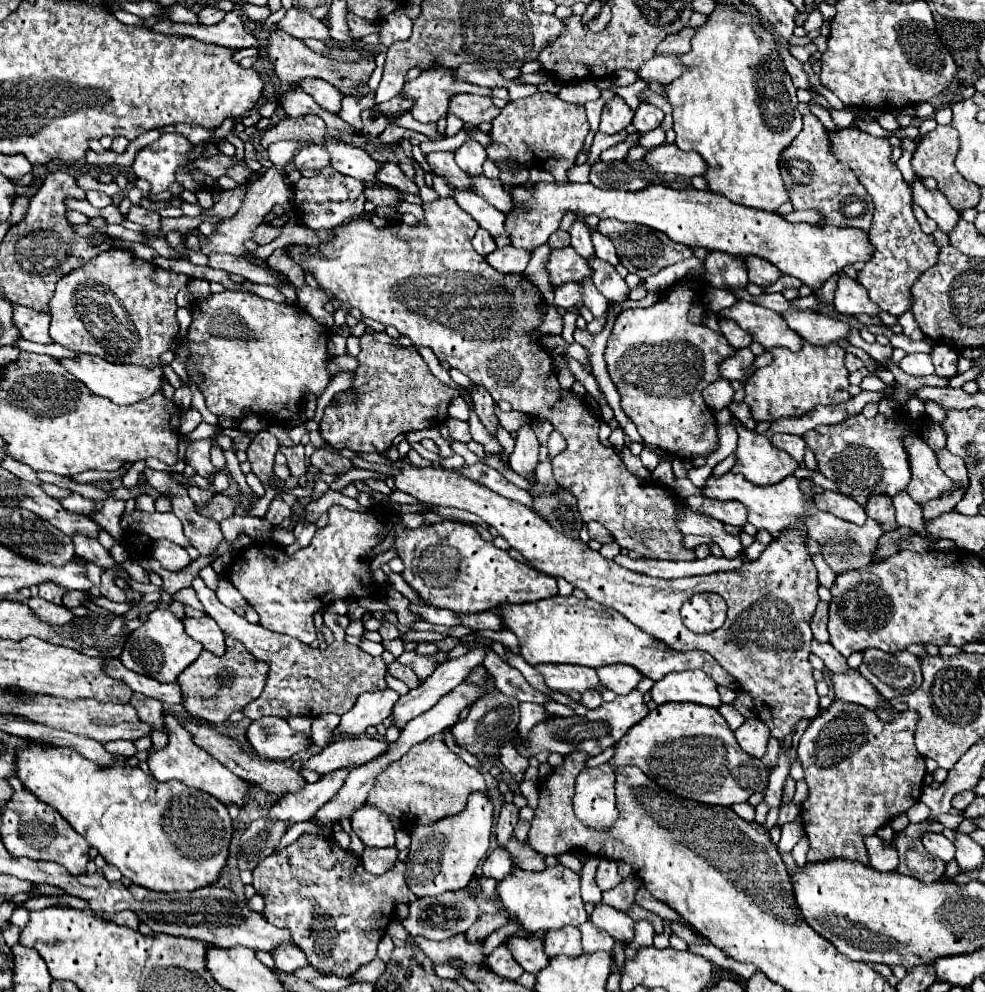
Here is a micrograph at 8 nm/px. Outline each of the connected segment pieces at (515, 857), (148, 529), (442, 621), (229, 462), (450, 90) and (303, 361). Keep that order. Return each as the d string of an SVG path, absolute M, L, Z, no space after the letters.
M515 836L509 838L509 842L505 844L505 850L511 854L511 860L517 868L521 870L531 870L531 872L541 872L547 868L545 864L545 856L541 856L539 852L533 850L531 844L527 842L519 842Z
M135 508L133 512L121 514L121 528L125 532L135 530L135 532L147 534L151 540L167 538L179 546L189 546L189 540L185 538L185 534L181 530L181 522L173 512L169 512L169 514L161 514L161 512L145 514L145 512Z
M413 603L409 605L409 610L432 624L447 627L462 625L462 621L458 618L457 614L451 610L438 609L432 606L418 606Z
M231 450L224 451L224 454L226 459L226 471L231 474L231 478L233 478L238 488L249 488L246 477L241 471L240 462L236 454Z
M443 68L425 70L421 72L419 78L409 80L403 88L403 94L415 100L415 106L411 110L413 118L423 124L437 122L439 118L447 116L451 96L463 94L463 92L491 96L489 88L481 88L477 84L459 80L449 70L443 70Z
M223 290L219 294L211 294L207 300L195 302L191 306L191 318L193 322L187 330L189 358L185 368L205 396L207 408L215 416L231 416L239 420L245 414L257 414L275 422L287 422L293 414L301 412L305 394L313 392L319 396L333 380L327 372L331 356L325 348L331 332L299 306L277 304L245 290Z

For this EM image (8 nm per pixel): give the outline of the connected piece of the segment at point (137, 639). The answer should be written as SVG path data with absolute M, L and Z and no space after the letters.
M157 608L149 614L149 620L135 630L121 654L121 664L137 674L155 678L159 682L175 682L177 676L189 666L193 664L199 654L201 654L201 644L197 644L183 628L183 622L167 608Z

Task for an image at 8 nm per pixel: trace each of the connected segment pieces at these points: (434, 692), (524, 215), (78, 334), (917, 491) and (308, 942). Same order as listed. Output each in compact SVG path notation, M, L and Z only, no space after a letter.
M483 644L479 648L469 650L461 658L451 658L445 664L437 666L433 676L429 676L425 684L421 684L419 688L413 688L409 694L399 698L397 708L393 712L395 726L401 730L409 720L433 708L433 704L437 704L441 696L449 694L457 684L461 684L471 674L473 668L483 664L487 650L489 646Z
M539 182L533 192L525 190L523 186L513 188L511 196L523 204L523 208L515 208L511 214L507 214L507 228L509 236L513 236L511 244L515 248L523 248L527 252L533 252L537 246L545 244L549 236L559 228L561 218L567 212L583 212L585 216L599 216L599 218L615 218L621 222L635 222L649 228L655 228L659 232L665 232L671 240L681 242L689 248L707 248L707 250L719 250L731 256L761 256L775 264L783 274L799 278L809 288L817 290L825 280L829 280L833 274L841 272L843 266L855 264L855 262L869 262L873 258L873 244L869 240L869 234L857 228L837 228L837 226L815 226L815 224L791 224L783 220L775 212L765 210L753 210L741 204L735 204L727 200L725 196L703 192L703 190L675 190L669 186L649 184L643 190L637 192L623 192L623 190L599 190L593 188L593 184L547 184Z
M107 250L107 252L101 252L99 256L95 256L93 260L89 260L89 264L69 272L69 276L63 276L59 282L57 282L57 290L55 290L55 296L51 298L49 306L51 306L51 336L57 344L63 344L71 350L77 350L77 352L83 352L83 354L93 354L93 356L101 356L113 364L135 364L135 366L145 366L145 368L155 368L159 366L159 356L163 352L169 350L169 344L173 342L173 338L179 334L179 322L177 322L177 304L175 304L175 296L181 288L185 288L189 282L189 276L187 274L177 274L173 270L163 270L159 268L157 264L153 262L145 262L141 258L135 258L131 252L125 252L125 250Z
M909 434L901 440L911 466L911 482L907 486L907 492L919 506L955 488L955 482L949 480L945 472L941 472L935 452L929 448L929 444L921 436Z
M293 842L285 850L267 856L261 864L251 872L253 874L253 888L265 900L263 918L277 926L289 928L291 940L297 948L307 954L309 964L325 976L351 976L359 966L371 962L377 956L377 944L385 936L385 928L395 916L395 904L399 902L413 902L415 896L405 888L405 864L397 862L389 872L381 876L373 876L361 868L361 860L345 852L343 848L331 844L313 844L309 852L301 852L301 844Z

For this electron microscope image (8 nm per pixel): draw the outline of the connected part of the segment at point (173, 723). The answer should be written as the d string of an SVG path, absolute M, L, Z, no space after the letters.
M163 716L165 726L169 728L169 744L165 750L149 750L149 768L153 772L153 776L159 782L169 782L169 780L179 780L185 786L203 790L211 796L215 796L219 802L223 802L225 806L235 804L235 806L245 806L245 796L249 794L251 784L241 780L239 776L235 776L233 772L229 772L219 760L215 760L211 754L207 754L201 746L197 746L193 742L193 738L185 732L185 728L181 728L181 724L177 724L177 720L169 720L169 716Z

